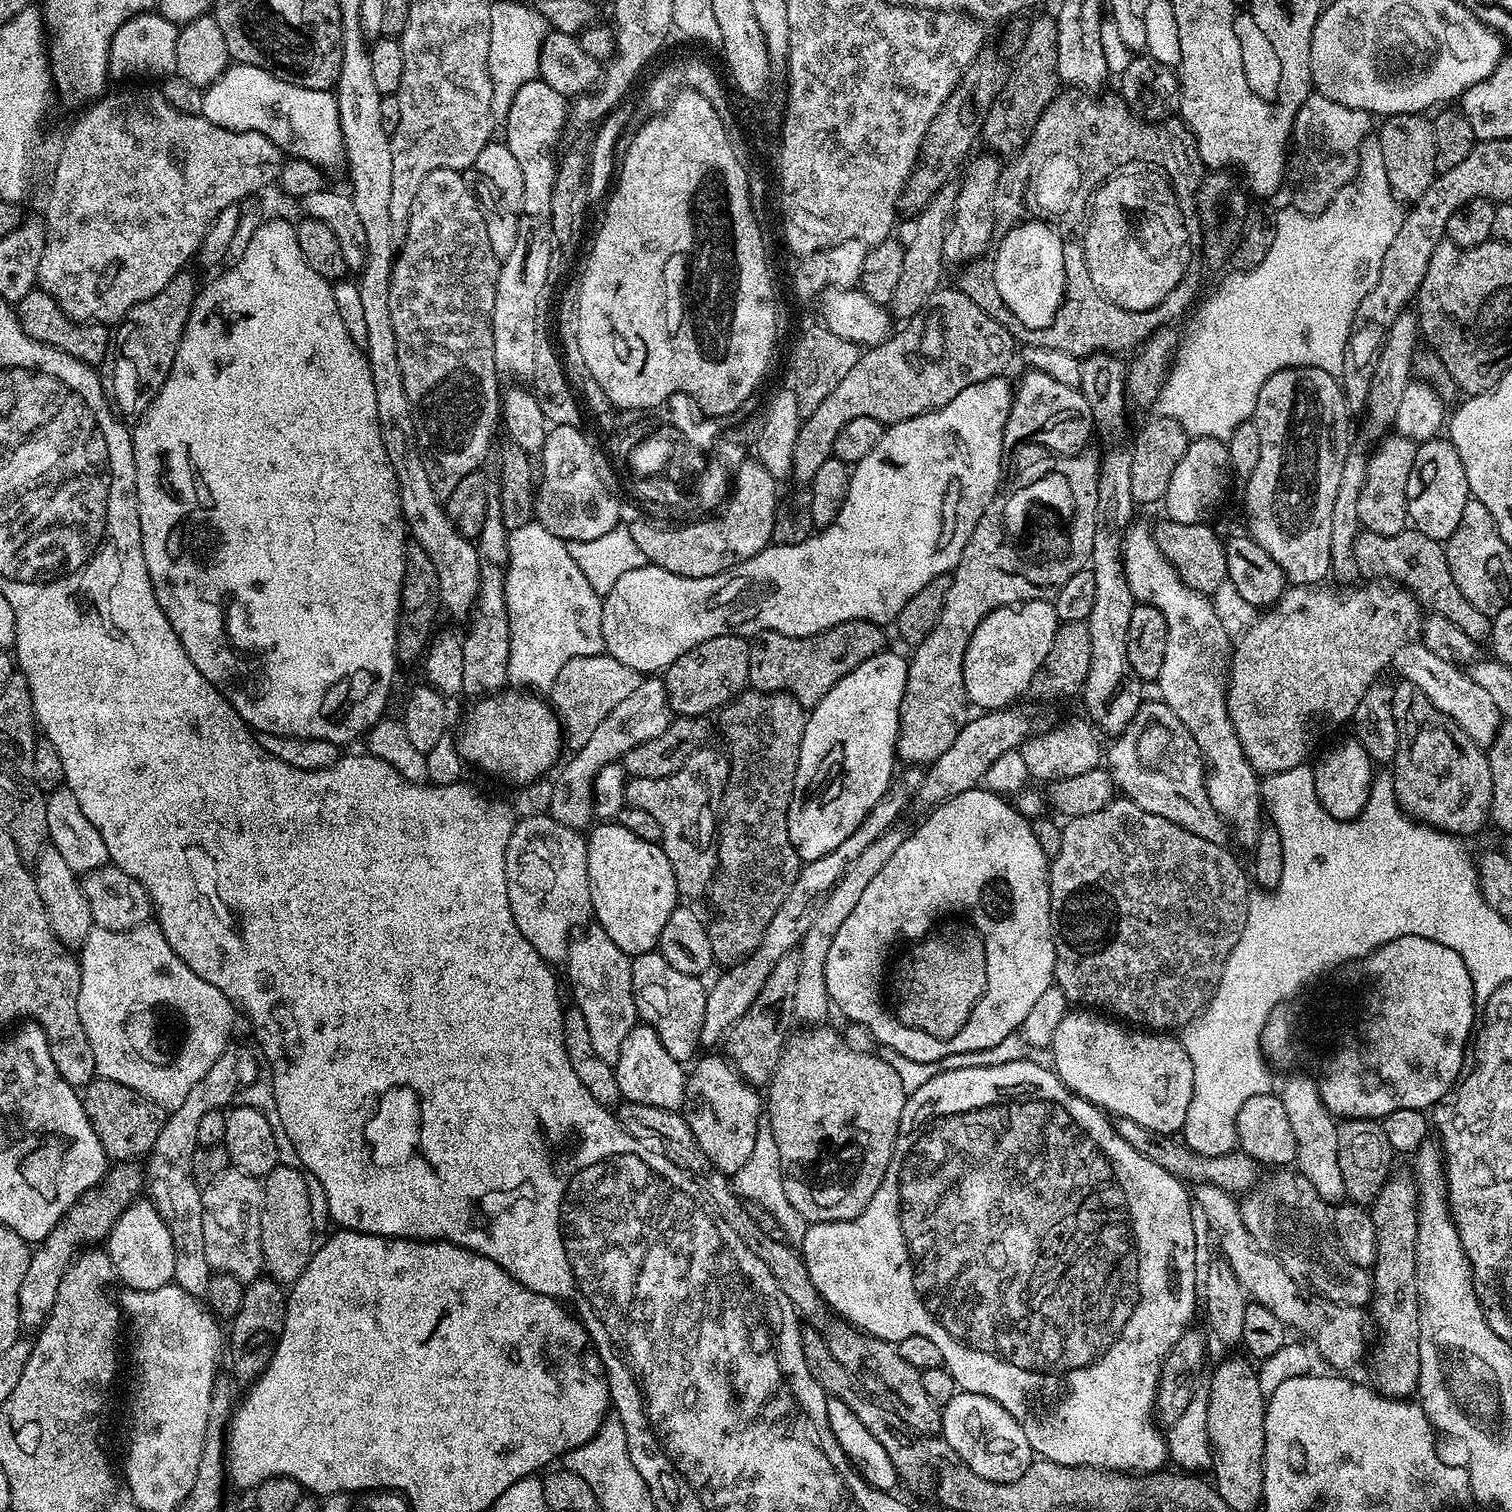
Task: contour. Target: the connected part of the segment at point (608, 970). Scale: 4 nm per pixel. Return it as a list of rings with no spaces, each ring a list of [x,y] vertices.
[[[592,922],[569,944],[567,968],[568,984],[576,999],[573,1000],[574,1007],[582,1010],[582,1018],[586,1018],[594,1051],[598,1058],[602,1058],[602,1062],[615,1066],[618,1056],[622,1054],[622,1042],[626,1042],[626,1034],[630,1034],[630,1030],[638,1023],[632,993],[632,961],[625,952],[618,950],[618,946],[614,946],[614,942],[610,942],[599,924]]]

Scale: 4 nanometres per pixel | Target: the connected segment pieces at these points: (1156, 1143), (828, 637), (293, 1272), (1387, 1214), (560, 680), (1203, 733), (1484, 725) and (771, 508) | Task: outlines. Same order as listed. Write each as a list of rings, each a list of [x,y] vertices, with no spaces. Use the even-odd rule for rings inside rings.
[[[1117,1116],[1112,1120],[1112,1125],[1124,1141],[1130,1146],[1134,1146],[1134,1150],[1138,1150],[1138,1154],[1142,1154],[1142,1158],[1150,1158],[1150,1162],[1154,1162],[1154,1166],[1162,1166],[1162,1170],[1166,1170],[1174,1178],[1196,1184],[1213,1184],[1229,1194],[1243,1194],[1257,1183],[1258,1165],[1244,1152],[1237,1150],[1228,1152],[1225,1156],[1203,1156],[1190,1150],[1175,1135],[1155,1132],[1150,1130],[1150,1126],[1138,1126],[1138,1122],[1130,1122],[1130,1118]]]
[[[847,620],[813,636],[787,636],[762,632],[751,637],[748,683],[758,692],[786,692],[805,710],[816,707],[828,691],[866,658],[885,651],[885,629],[869,620]]]
[[[277,1164],[274,1170],[270,1170],[263,1177],[264,1201],[262,1202],[262,1226],[260,1237],[262,1238],[262,1258],[264,1259],[263,1271],[273,1280],[284,1286],[291,1286],[296,1279],[306,1270],[308,1259],[312,1257],[314,1243],[314,1229],[312,1227],[312,1215],[310,1214],[310,1194],[308,1193],[309,1177],[300,1168],[291,1168],[285,1164]]]
[[[1393,1170],[1388,1176],[1388,1180],[1382,1186],[1382,1190],[1376,1196],[1376,1201],[1370,1206],[1372,1225],[1376,1231],[1376,1255],[1371,1257],[1370,1271],[1372,1274],[1372,1320],[1376,1323],[1376,1328],[1380,1331],[1380,1341],[1376,1344],[1376,1384],[1375,1391],[1380,1395],[1389,1397],[1393,1400],[1403,1400],[1411,1397],[1420,1386],[1420,1355],[1418,1354],[1418,1322],[1420,1321],[1420,1295],[1418,1294],[1418,1282],[1416,1281],[1416,1247],[1418,1246],[1418,1210],[1416,1209],[1416,1178],[1411,1171],[1400,1172]]]
[[[607,654],[570,658],[570,662],[558,670],[558,678],[554,678],[550,689],[550,703],[560,718],[567,747],[569,744],[569,749],[575,750],[586,746],[586,742],[590,742],[590,734],[598,730],[598,722],[602,722],[618,702],[638,690],[641,679],[641,673],[630,666],[622,666],[622,662]]]
[[[1133,523],[1122,536],[1124,576],[1133,597],[1141,604],[1152,604],[1166,618],[1166,658],[1162,658],[1162,670],[1158,687],[1159,699],[1190,730],[1194,742],[1200,748],[1206,765],[1208,797],[1214,810],[1230,829],[1231,839],[1237,840],[1248,850],[1255,849],[1260,839],[1262,821],[1262,784],[1257,772],[1250,766],[1238,734],[1230,722],[1228,701],[1222,680],[1216,677],[1212,667],[1220,656],[1226,633],[1209,597],[1186,586],[1176,575],[1175,568],[1165,560],[1151,527]]]
[[[1419,642],[1402,645],[1394,654],[1391,667],[1396,668],[1401,681],[1418,686],[1418,690],[1422,690],[1422,694],[1442,710],[1442,714],[1458,722],[1475,744],[1490,746],[1494,742],[1502,723],[1498,706],[1494,706],[1494,698],[1490,698],[1490,694],[1486,694],[1486,690],[1482,690],[1463,667],[1438,658],[1438,654],[1426,650],[1426,646]]]
[[[755,458],[741,459],[734,469],[739,475],[739,483],[735,483],[736,496],[732,500],[732,512],[725,514],[724,520],[700,524],[700,528],[688,528],[684,532],[660,532],[648,528],[648,524],[637,524],[634,519],[627,525],[630,534],[634,534],[634,543],[641,548],[647,563],[656,564],[662,570],[670,570],[686,578],[706,578],[717,576],[727,568],[735,568],[737,564],[746,562],[751,556],[768,547],[778,503],[778,482],[766,471],[766,466],[762,466]]]

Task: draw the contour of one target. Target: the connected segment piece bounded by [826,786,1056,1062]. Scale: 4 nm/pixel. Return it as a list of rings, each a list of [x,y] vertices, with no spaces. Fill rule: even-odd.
[[[977,786],[966,790],[957,796],[951,796],[945,800],[943,804],[935,805],[931,809],[932,812],[925,818],[924,824],[920,824],[916,828],[916,832],[908,832],[905,835],[898,850],[891,855],[890,860],[886,862],[882,870],[874,875],[874,880],[866,887],[862,893],[862,898],[858,904],[854,906],[846,917],[846,922],[838,929],[838,934],[834,937],[834,942],[830,945],[830,952],[826,959],[826,990],[831,1003],[834,1005],[835,1011],[840,1011],[848,1020],[853,1020],[856,1024],[861,1024],[878,1043],[884,1048],[889,1048],[892,1054],[901,1056],[902,1058],[910,1058],[914,1062],[938,1062],[939,1060],[948,1060],[949,1058],[959,1058],[962,1054],[970,1054],[970,1050],[986,1050],[990,1046],[998,1046],[998,1042],[1002,1042],[1002,1038],[1019,1033],[1023,1029],[1026,1022],[1026,1014],[1030,1014],[1030,1009],[1034,1007],[1034,1002],[1038,1002],[1038,998],[1042,998],[1042,994],[1046,994],[1048,988],[1053,987],[1054,977],[1056,974],[1056,947],[1054,946],[1054,938],[1052,937],[1052,915],[1050,914],[1050,886],[1048,885],[1048,866],[1050,863],[1049,853],[1044,853],[1044,848],[1040,845],[1040,840],[1036,837],[1036,832],[1031,828],[1029,817],[1023,816],[1005,797],[997,796],[994,792],[987,792],[983,786]],[[947,912],[965,912],[969,916],[971,927],[975,928],[984,939],[984,949],[986,950],[986,990],[984,996],[974,1006],[974,1010],[970,1014],[970,1018],[966,1022],[966,1026],[962,1026],[962,1030],[958,1030],[958,1034],[954,1034],[945,1040],[934,1038],[934,1034],[926,1034],[922,1030],[914,1030],[910,1026],[906,1026],[899,1018],[894,1015],[893,1009],[887,1003],[880,1001],[880,983],[885,983],[886,972],[884,976],[884,967],[888,964],[888,955],[892,952],[892,947],[899,940],[908,940],[907,942],[919,942],[933,931],[935,922],[939,916],[944,916]]]

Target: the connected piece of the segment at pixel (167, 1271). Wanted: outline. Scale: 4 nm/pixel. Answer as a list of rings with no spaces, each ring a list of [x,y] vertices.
[[[147,1198],[133,1200],[116,1220],[106,1237],[106,1251],[112,1259],[117,1281],[124,1288],[158,1290],[158,1286],[174,1281],[174,1242],[166,1222],[162,1222],[158,1210]]]

